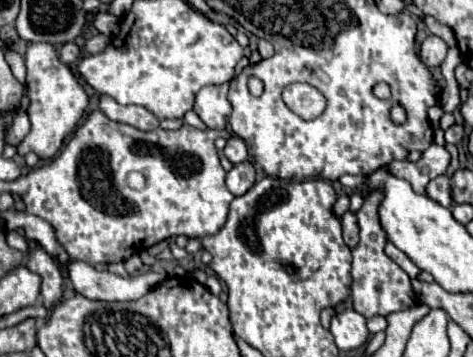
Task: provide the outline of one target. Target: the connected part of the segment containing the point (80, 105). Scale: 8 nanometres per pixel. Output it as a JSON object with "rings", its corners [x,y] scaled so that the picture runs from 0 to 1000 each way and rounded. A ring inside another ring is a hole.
{"rings":[[[95,120],[61,126],[53,148],[53,182],[57,182],[57,232],[66,272],[66,294],[61,294],[66,367],[40,401],[36,429],[53,440],[61,423],[74,423],[82,440],[104,445],[125,423],[133,389],[167,345],[171,322],[188,294],[188,272],[175,255],[175,244],[163,232],[163,216],[150,204],[150,193],[125,171],[121,137],[112,126],[95,126]]]}

